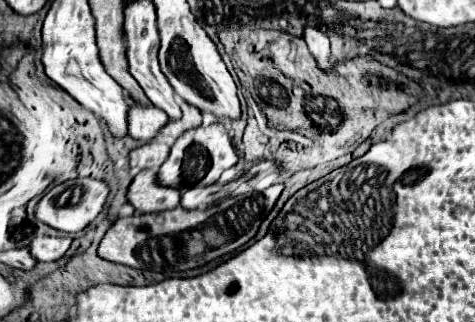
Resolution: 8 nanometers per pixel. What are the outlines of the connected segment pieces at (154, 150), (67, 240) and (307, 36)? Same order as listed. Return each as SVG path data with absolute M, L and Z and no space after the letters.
M148 142L140 148L134 148L130 154L128 154L128 160L130 160L130 170L132 172L140 172L140 170L146 170L146 168L160 168L160 164L166 160L168 156L168 144L162 144L162 142Z
M42 236L42 238L32 240L30 254L38 262L54 262L66 254L70 244L72 244L70 236Z
M304 26L304 40L310 48L310 52L316 56L316 60L320 62L320 66L324 70L328 70L332 66L332 60L330 60L330 42L328 42L328 36L316 28L316 26Z

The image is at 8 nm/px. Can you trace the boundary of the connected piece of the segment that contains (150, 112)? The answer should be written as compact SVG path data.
M130 102L130 110L128 110L128 134L134 140L152 140L160 128L168 122L168 116L164 116L164 112L160 112L160 108L140 108L138 104Z

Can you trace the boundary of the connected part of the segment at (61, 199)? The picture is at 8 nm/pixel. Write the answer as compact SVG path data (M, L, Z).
M76 178L62 184L52 184L36 204L36 218L60 232L72 234L84 230L102 210L108 196L108 186L102 180L94 178Z

